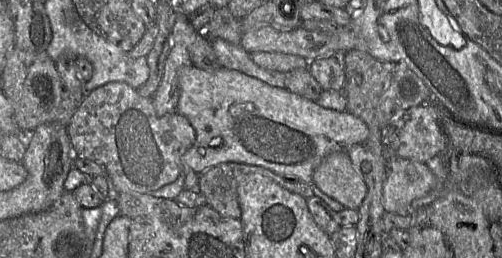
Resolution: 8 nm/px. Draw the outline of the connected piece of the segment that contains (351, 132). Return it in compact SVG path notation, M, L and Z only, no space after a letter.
M194 65L183 67L179 74L180 97L176 112L188 119L195 130L196 139L182 157L186 170L203 174L216 165L235 162L262 166L284 178L293 178L313 184L316 168L328 155L364 143L369 136L367 124L347 111L323 108L315 101L291 93L286 88L271 86L240 71L220 67L213 71Z

